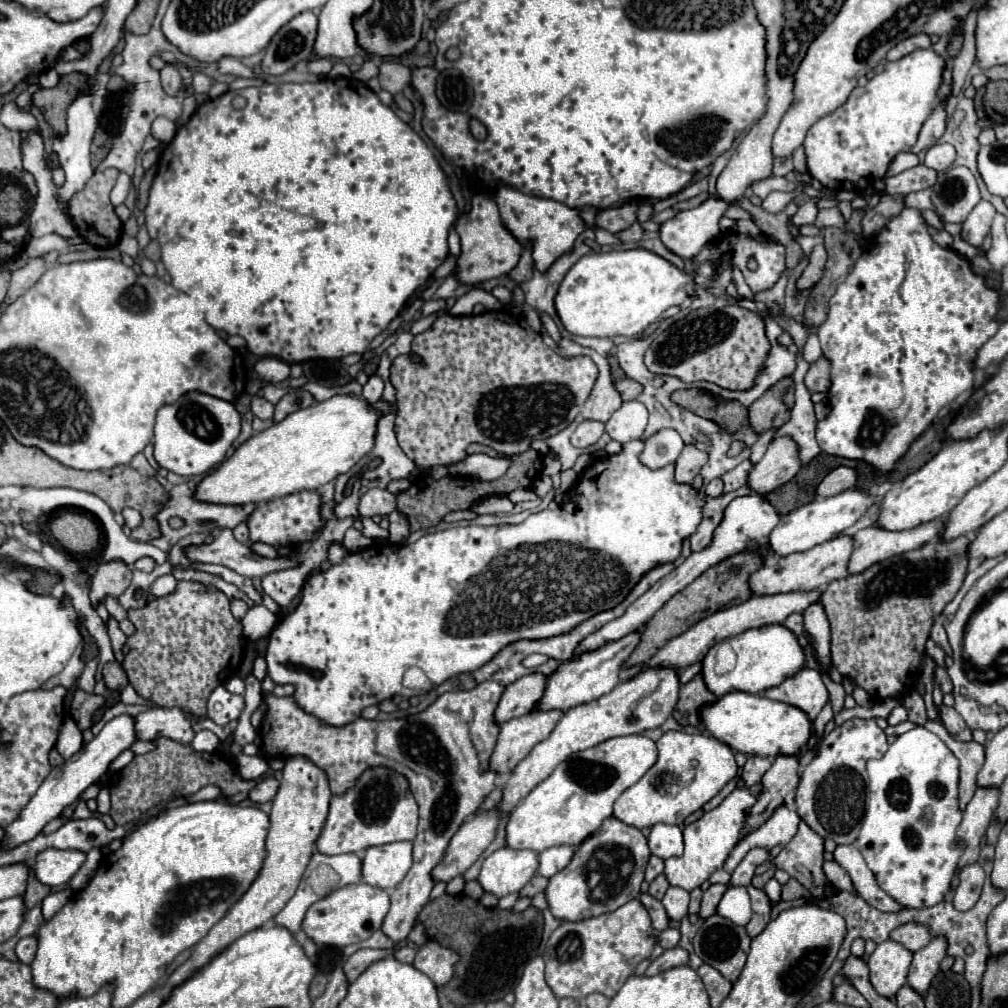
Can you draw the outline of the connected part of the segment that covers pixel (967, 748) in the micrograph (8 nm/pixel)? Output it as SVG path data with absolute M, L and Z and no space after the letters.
M927 720L925 728L929 728L929 732L933 732L933 734L937 734L959 760L959 808L965 810L965 806L973 798L973 792L977 790L977 784L975 784L977 772L981 770L983 760L985 760L983 746L973 740L957 742L939 720Z

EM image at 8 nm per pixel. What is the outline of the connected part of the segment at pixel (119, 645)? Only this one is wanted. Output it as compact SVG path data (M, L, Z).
M113 618L109 620L109 638L111 638L111 646L113 646L115 660L121 664L123 662L123 644L125 644L127 636L119 630L119 626L117 626L117 622Z

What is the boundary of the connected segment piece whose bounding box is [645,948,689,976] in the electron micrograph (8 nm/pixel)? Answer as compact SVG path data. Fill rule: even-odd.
M671 948L671 950L665 950L657 960L651 962L651 966L647 968L647 976L655 976L655 974L661 974L669 968L675 968L675 966L683 966L687 964L687 952L683 948Z

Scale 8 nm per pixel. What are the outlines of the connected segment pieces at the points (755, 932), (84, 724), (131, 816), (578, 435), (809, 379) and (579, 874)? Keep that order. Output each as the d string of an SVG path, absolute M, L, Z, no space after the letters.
M747 886L747 892L751 896L751 906L753 906L753 916L751 916L751 922L745 926L745 930L749 932L751 938L759 936L765 926L771 922L771 904L769 904L769 898L765 896L763 890L757 890L753 886Z
M77 690L71 702L71 716L77 722L79 730L87 730L91 726L91 716L97 708L103 706L103 698L97 694L87 694L83 690Z
M169 738L155 740L157 748L135 756L129 766L125 766L121 772L113 774L113 782L109 788L111 794L111 818L117 826L125 826L133 820L137 820L141 814L145 814L149 808L175 800L179 796L189 796L191 792L201 790L203 786L217 786L221 790L221 798L229 798L229 804L239 804L247 798L249 790L253 788L255 780L243 780L237 768L223 758L215 754L199 754L191 746L179 744Z
M585 420L577 426L577 430L571 436L571 444L575 448L589 448L593 446L601 434L605 432L605 424L603 422L595 422L595 420Z
M819 358L811 364L809 372L805 374L805 386L811 394L827 394L831 384L831 366L829 360Z
M613 816L607 818L593 836L589 836L575 848L569 866L549 880L545 888L545 900L551 914L557 920L577 922L621 908L623 904L639 896L647 860L649 846L641 830L623 824Z

